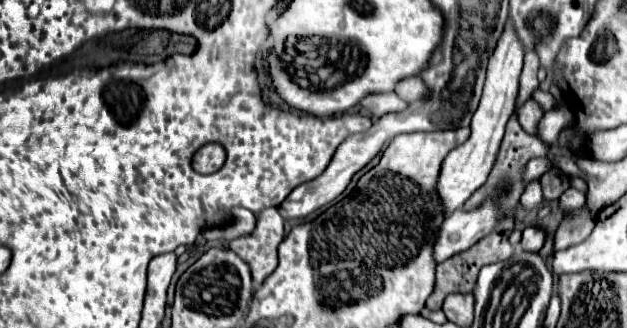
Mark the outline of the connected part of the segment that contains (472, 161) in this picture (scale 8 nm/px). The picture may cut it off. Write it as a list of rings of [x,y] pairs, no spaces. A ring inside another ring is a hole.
[[[507,21],[505,31],[489,59],[483,97],[481,97],[481,103],[471,121],[471,137],[463,145],[455,147],[445,157],[443,167],[441,167],[439,197],[443,199],[443,205],[447,207],[447,215],[451,211],[455,211],[457,207],[461,207],[471,197],[471,193],[477,191],[487,181],[491,167],[497,159],[505,123],[511,117],[511,113],[515,111],[515,97],[517,97],[517,89],[519,89],[521,69],[523,69],[523,45],[519,43],[519,39],[515,39],[515,31],[511,31],[511,21]]]

